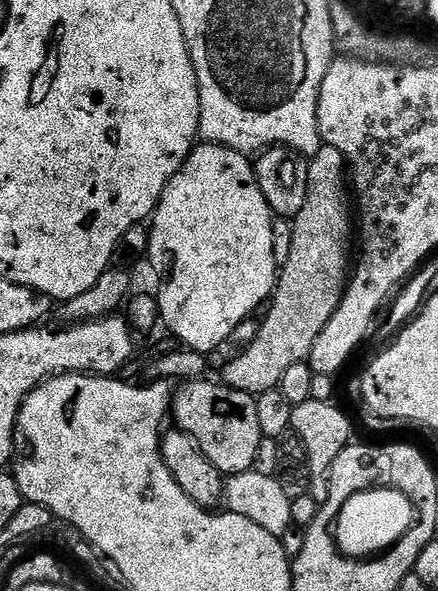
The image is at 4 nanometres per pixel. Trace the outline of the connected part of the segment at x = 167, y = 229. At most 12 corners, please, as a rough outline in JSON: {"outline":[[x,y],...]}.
{"outline":[[194,146],[149,227],[162,324],[229,343],[272,296],[250,156]]}

